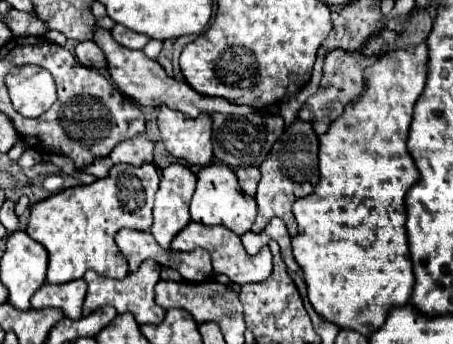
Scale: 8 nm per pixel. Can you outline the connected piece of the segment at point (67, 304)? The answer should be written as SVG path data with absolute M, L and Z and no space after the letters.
M74 280L66 284L44 284L32 298L32 308L42 310L42 308L58 308L66 314L70 320L80 320L82 318L82 302L86 294L86 282L84 280Z

